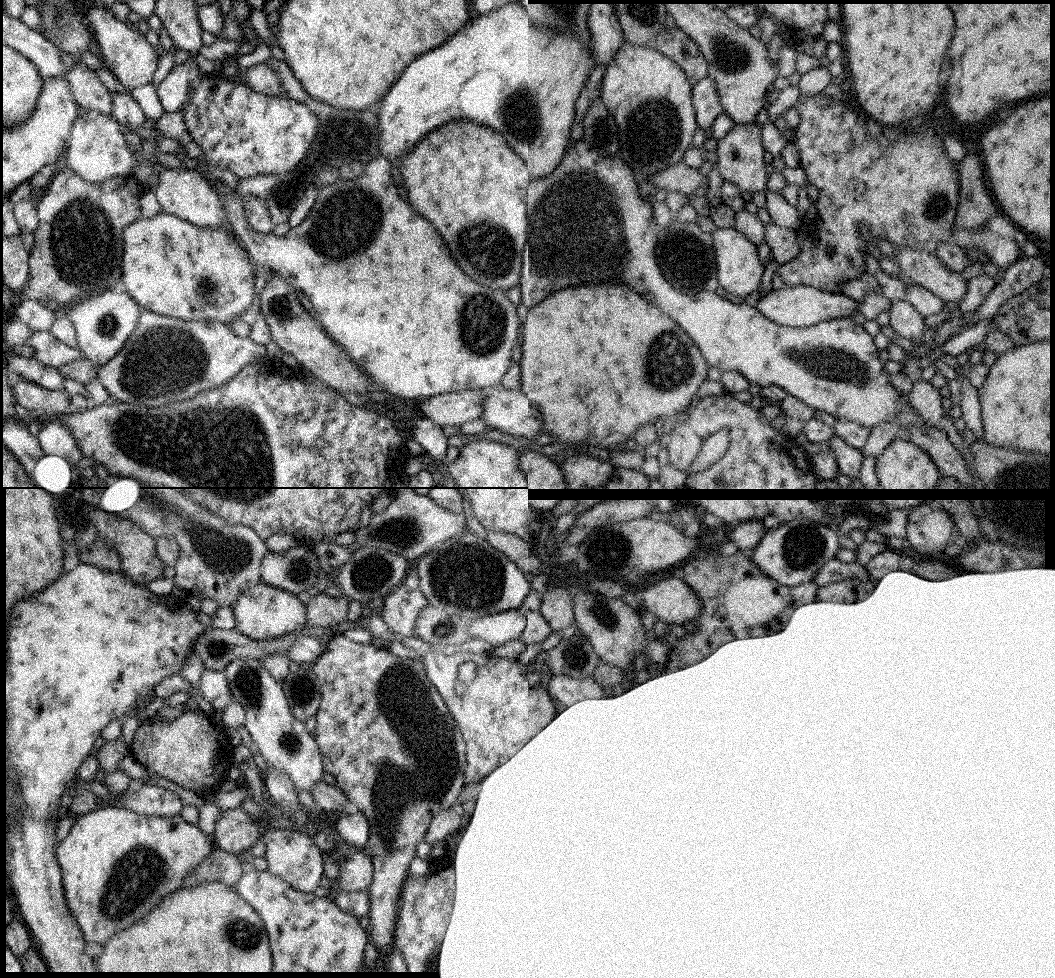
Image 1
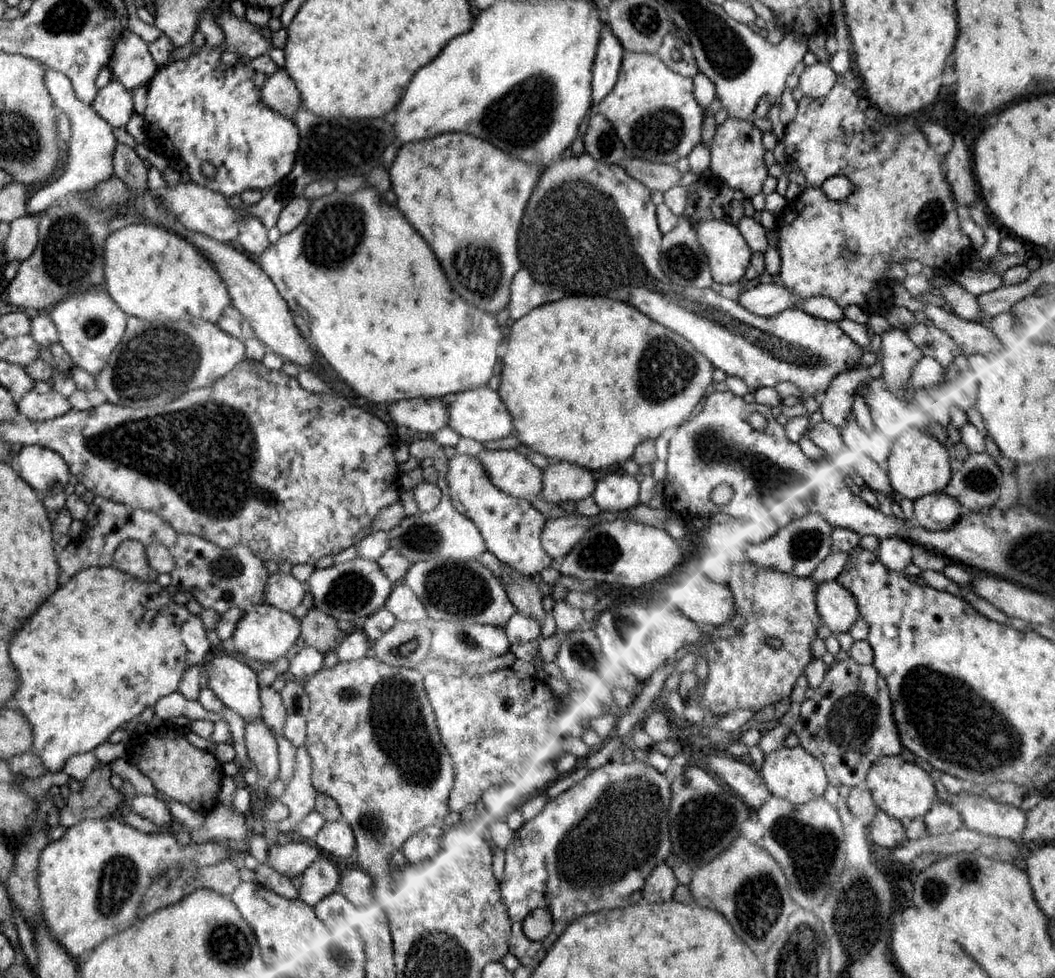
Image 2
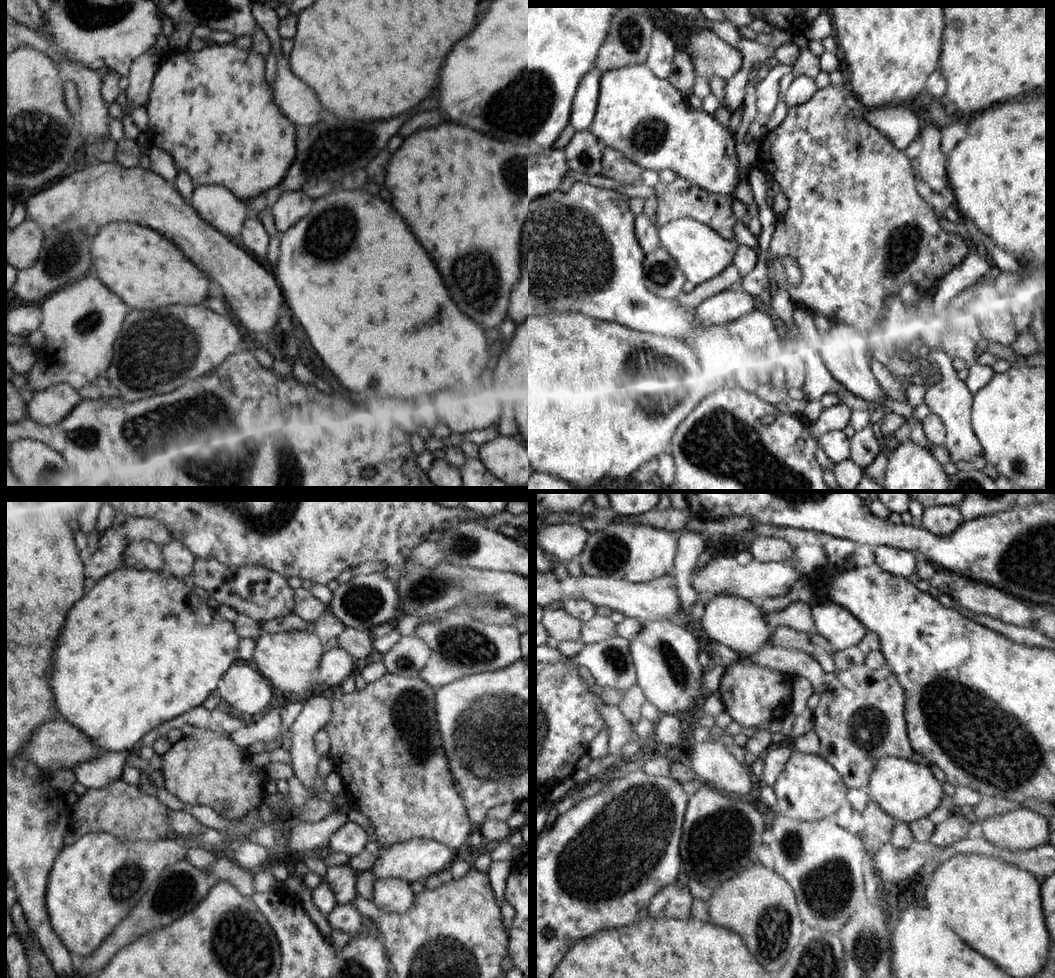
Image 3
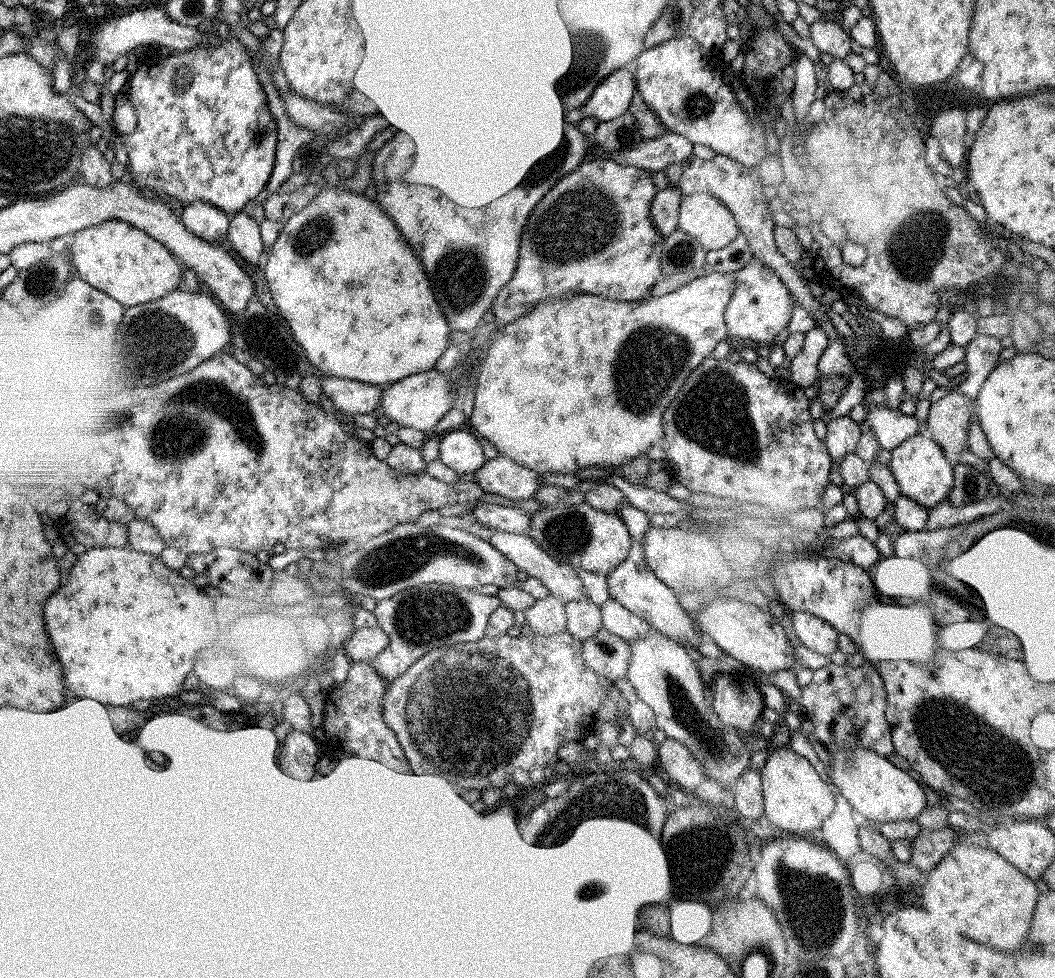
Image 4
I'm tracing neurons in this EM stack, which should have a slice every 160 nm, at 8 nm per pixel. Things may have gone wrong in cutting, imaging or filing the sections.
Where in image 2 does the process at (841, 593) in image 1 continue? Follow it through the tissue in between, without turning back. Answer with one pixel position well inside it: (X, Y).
(840, 610)

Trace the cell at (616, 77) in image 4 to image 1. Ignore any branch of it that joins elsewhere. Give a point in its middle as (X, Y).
(607, 35)

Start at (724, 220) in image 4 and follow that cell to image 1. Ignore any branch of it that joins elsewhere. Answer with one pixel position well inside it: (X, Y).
(741, 273)

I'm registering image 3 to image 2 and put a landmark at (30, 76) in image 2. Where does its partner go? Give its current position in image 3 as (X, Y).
(32, 71)

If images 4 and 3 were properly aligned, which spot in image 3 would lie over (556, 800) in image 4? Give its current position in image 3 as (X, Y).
(584, 810)

